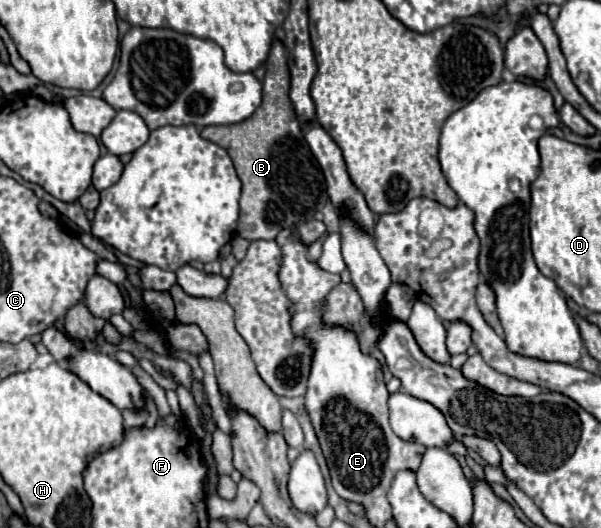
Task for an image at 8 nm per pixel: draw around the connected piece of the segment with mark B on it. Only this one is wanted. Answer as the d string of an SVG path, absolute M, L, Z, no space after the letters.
M274 38L268 60L262 104L254 116L230 124L230 126L206 126L202 136L230 154L238 178L242 180L240 198L240 218L236 234L246 240L274 240L282 228L294 226L314 212L322 210L328 200L324 174L314 160L310 146L306 144L300 122L292 110L290 98L290 72L288 72L288 52L284 44Z

